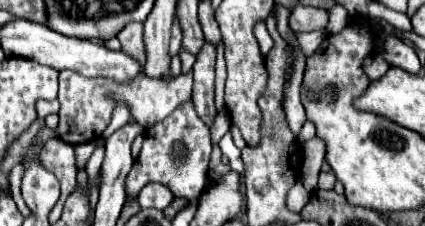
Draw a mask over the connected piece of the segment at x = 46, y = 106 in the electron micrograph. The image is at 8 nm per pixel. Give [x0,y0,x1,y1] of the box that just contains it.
[36,99,60,119]

